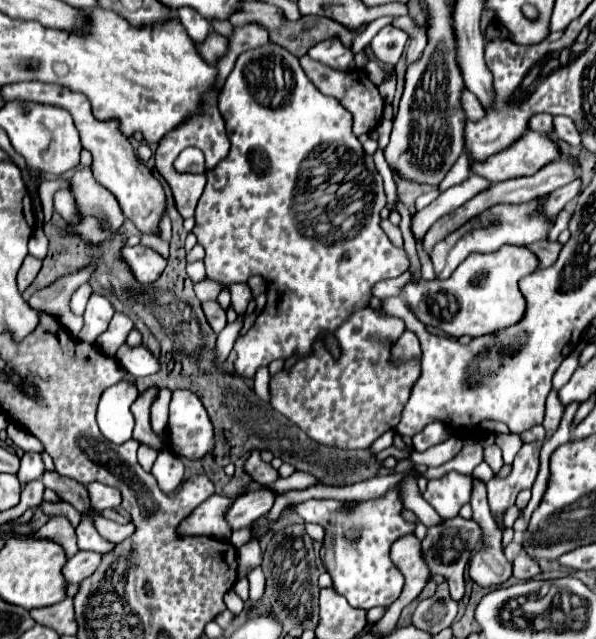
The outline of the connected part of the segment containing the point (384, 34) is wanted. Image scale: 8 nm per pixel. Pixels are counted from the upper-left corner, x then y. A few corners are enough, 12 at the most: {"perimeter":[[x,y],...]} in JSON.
{"perimeter":[[385,26],[373,40],[371,52],[379,62],[397,64],[407,34]]}

